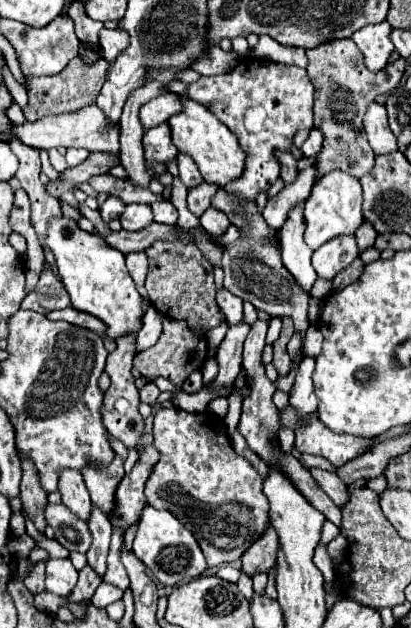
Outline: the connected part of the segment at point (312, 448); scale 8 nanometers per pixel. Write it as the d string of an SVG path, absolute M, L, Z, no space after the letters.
M292 407L280 413L280 423L290 425L296 431L296 449L300 453L322 455L336 467L342 467L350 459L362 455L376 441L376 439L362 439L354 435L334 433L328 427L322 427L322 421L316 417L312 417L306 427L300 427L298 417L294 415Z

